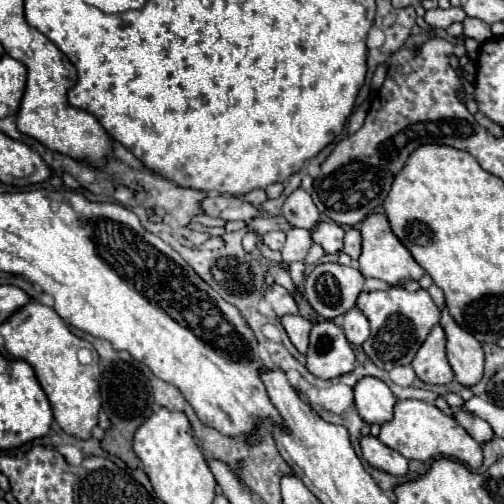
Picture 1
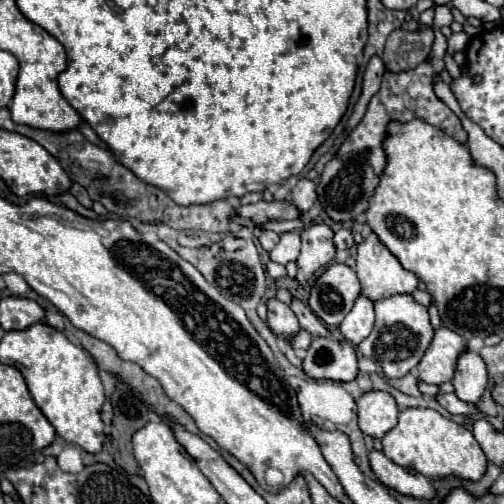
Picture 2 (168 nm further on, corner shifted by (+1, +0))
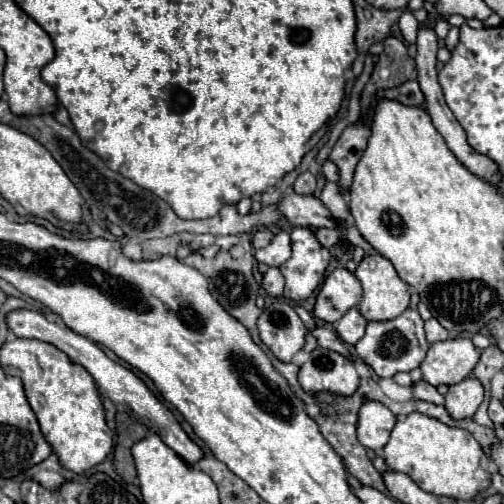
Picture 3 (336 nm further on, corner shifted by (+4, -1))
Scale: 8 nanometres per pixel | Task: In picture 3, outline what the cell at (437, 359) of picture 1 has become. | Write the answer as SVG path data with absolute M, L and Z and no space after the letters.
M451 338L433 342L419 370L431 386L457 384L467 378L479 360L479 348L469 338Z

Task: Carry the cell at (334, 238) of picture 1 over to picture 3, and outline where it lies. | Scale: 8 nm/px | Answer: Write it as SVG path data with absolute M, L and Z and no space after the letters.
M293 228L291 258L281 266L285 276L283 296L299 302L313 294L329 264L329 250L319 244L315 232L309 228Z

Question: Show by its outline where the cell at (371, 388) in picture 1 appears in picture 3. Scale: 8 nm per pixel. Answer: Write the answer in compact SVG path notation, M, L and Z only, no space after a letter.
M367 400L359 408L359 422L357 422L359 442L371 450L383 448L395 426L395 420L397 420L395 414L385 404Z

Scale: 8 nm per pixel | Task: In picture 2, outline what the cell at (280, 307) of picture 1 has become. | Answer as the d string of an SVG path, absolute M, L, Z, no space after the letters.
M270 299L268 303L268 317L266 317L266 323L268 327L282 339L288 339L292 335L296 335L300 331L300 325L298 325L298 319L296 315L292 313L292 309L284 303L280 303L278 299Z

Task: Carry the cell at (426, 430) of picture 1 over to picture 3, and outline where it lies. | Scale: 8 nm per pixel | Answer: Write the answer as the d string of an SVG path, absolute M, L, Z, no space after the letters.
M411 412L397 420L383 448L383 458L387 468L411 476L417 486L437 496L471 500L491 484L491 474L487 470L489 456L477 440L463 428L451 428L421 412Z

